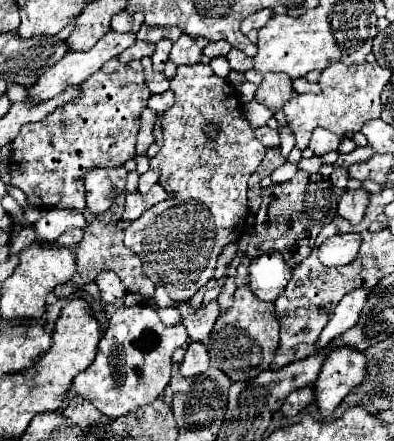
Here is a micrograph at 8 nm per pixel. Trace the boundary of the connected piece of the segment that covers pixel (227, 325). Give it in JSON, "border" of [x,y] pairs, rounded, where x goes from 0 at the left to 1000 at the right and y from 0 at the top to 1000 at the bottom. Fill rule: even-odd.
{"border":[[[607,649],[591,671],[591,694],[581,703],[561,703],[530,757],[525,794],[536,807],[536,830],[566,839],[591,866],[632,862],[683,834],[703,785],[708,735],[693,703],[693,685],[668,685],[627,649]]]}

